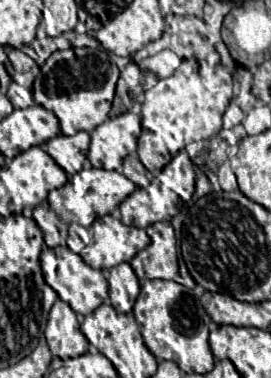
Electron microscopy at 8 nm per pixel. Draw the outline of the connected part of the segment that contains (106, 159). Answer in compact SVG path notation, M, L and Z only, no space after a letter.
M132 112L108 118L92 132L88 160L94 168L118 170L122 160L136 150L141 130L140 116Z

